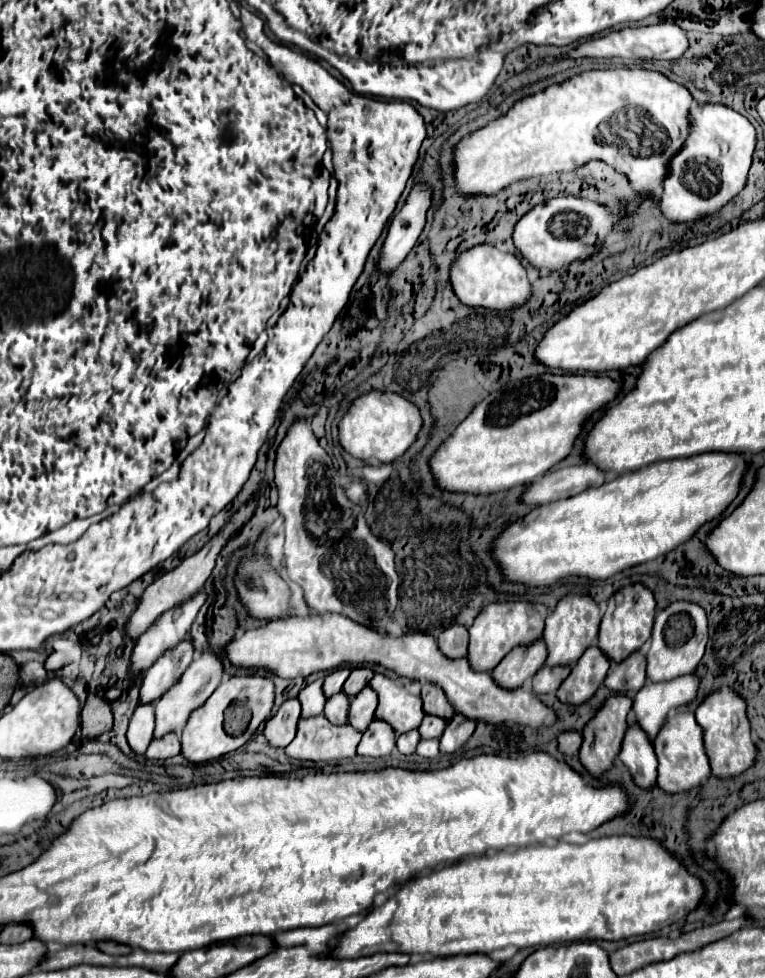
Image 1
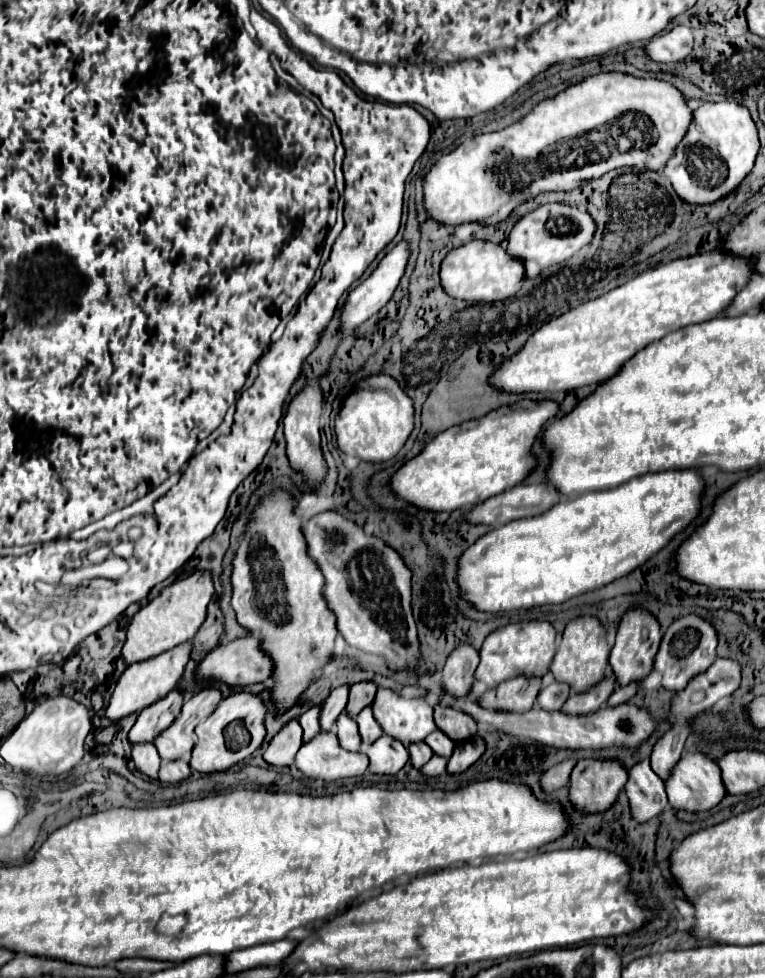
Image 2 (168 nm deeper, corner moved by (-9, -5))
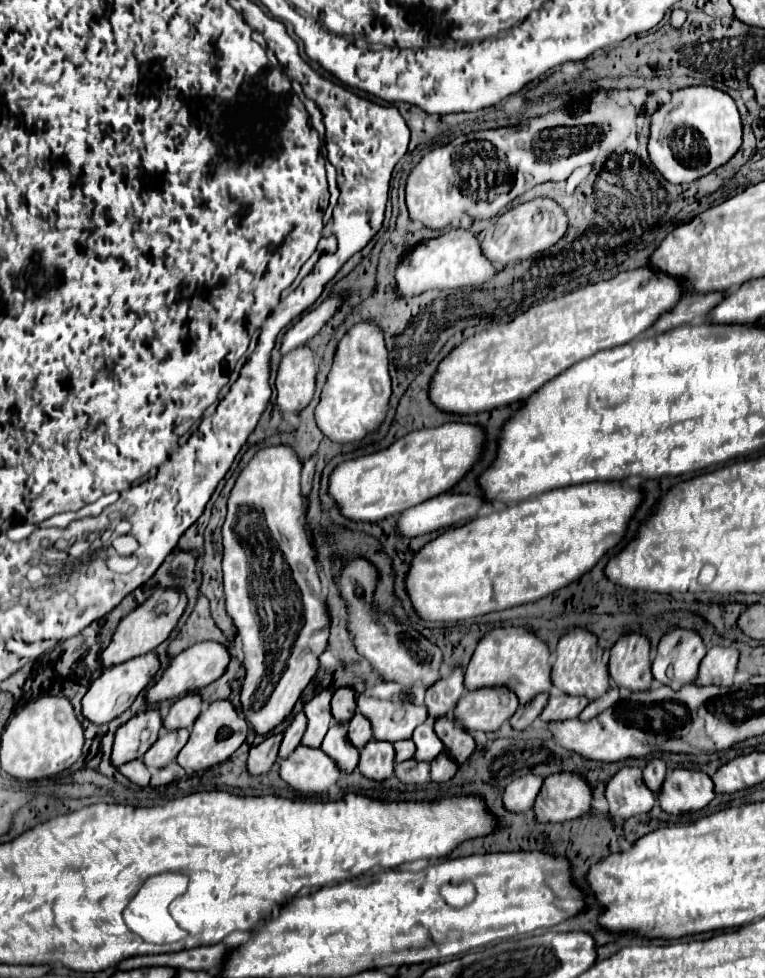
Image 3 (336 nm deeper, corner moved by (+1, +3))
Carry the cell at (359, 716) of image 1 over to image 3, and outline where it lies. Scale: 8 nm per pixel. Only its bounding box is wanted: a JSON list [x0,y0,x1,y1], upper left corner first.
[348,712,372,748]

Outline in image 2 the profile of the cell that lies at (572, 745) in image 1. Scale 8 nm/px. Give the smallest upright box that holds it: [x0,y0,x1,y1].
[542,760,576,792]

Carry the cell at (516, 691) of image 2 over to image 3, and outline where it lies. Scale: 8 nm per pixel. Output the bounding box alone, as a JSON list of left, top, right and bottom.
[454,688,518,732]

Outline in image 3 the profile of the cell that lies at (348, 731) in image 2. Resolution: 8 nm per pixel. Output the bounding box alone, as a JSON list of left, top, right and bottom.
[320,724,358,774]

